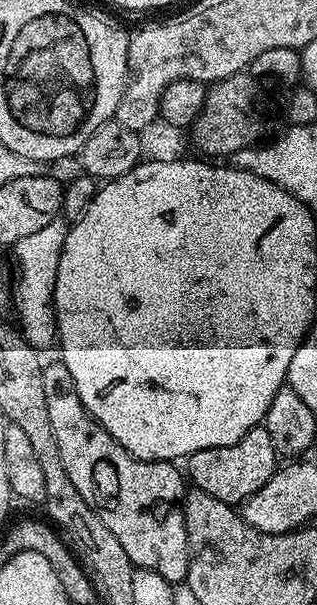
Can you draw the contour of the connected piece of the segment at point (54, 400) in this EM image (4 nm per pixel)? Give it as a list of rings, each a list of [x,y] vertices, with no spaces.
[[[50,361],[44,363],[44,376],[42,377],[42,385],[46,388],[46,410],[50,416],[50,426],[54,428],[54,438],[58,440],[58,453],[62,457],[62,465],[66,468],[66,474],[70,476],[70,481],[74,481],[74,489],[78,489],[78,493],[82,493],[82,501],[86,501],[86,505],[90,505],[96,510],[96,516],[106,525],[106,529],[110,529],[110,533],[114,533],[114,537],[118,537],[118,542],[122,544],[122,549],[126,549],[126,557],[130,557],[133,568],[140,569],[145,567],[145,572],[151,573],[153,576],[164,579],[173,585],[180,585],[188,578],[188,534],[186,533],[186,521],[184,520],[184,496],[186,494],[186,479],[175,462],[166,463],[147,463],[145,459],[136,459],[126,449],[122,449],[122,445],[118,445],[118,441],[114,441],[114,437],[110,437],[110,433],[106,433],[106,429],[102,429],[102,425],[91,413],[82,405],[82,401],[78,397],[75,389],[69,389],[68,383],[72,380],[70,377],[70,369],[66,369],[66,365],[59,361]]]

